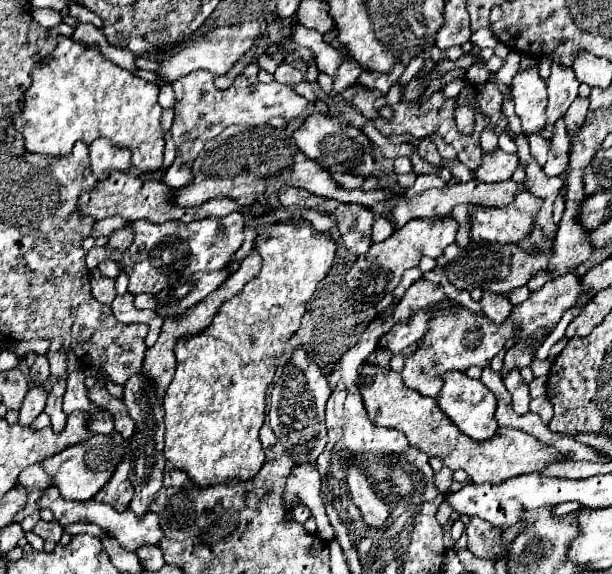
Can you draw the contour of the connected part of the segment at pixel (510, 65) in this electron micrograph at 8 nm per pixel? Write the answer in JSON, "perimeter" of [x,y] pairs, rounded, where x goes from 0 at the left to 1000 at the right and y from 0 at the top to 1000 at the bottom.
{"perimeter":[[[835,91],[825,108],[810,125],[799,125],[799,139],[812,139],[820,146],[828,146],[835,143],[835,136],[845,129],[845,118],[848,118],[848,94],[845,91]]]}

